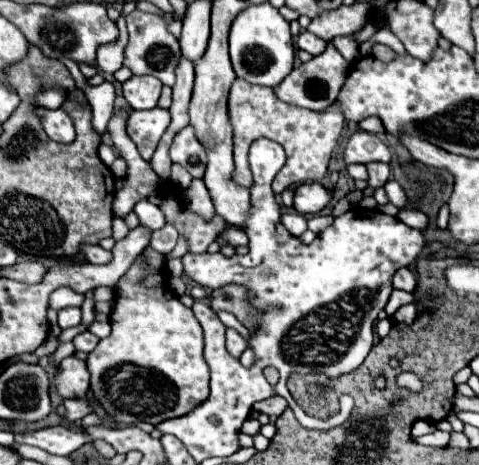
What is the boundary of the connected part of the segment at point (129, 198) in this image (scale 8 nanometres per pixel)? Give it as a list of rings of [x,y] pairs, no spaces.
[[[125,108],[113,110],[111,120],[107,124],[107,130],[113,140],[113,148],[127,162],[123,190],[119,190],[113,200],[113,214],[119,218],[127,216],[135,208],[137,202],[145,200],[153,190],[157,190],[157,180],[159,180],[159,176],[153,172],[153,168],[149,164],[145,164],[145,160],[137,152],[133,140],[127,136],[127,130],[125,130],[127,116],[129,116],[129,112]]]

